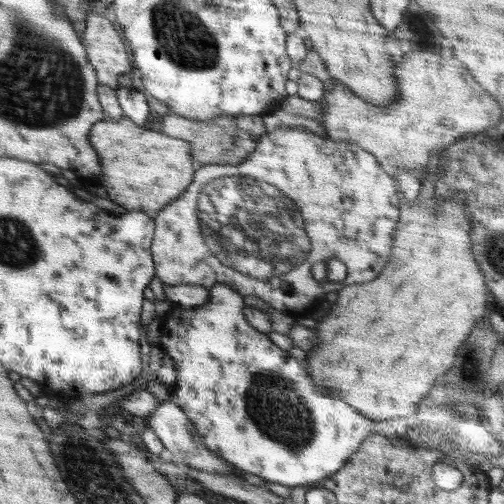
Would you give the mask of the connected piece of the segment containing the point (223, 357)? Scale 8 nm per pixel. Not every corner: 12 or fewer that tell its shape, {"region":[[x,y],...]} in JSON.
{"region":[[226,284],[160,347],[210,451],[270,482],[338,472],[371,434]]}

